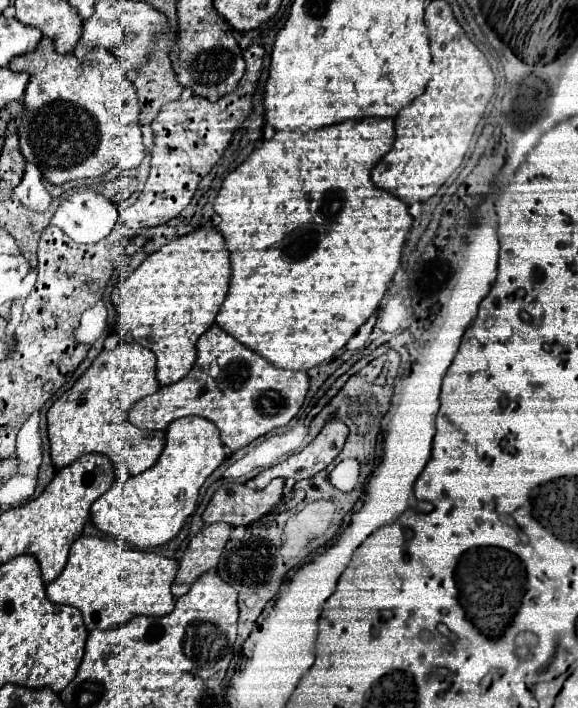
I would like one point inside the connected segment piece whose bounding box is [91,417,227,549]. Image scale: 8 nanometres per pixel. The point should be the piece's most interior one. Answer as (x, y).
(147, 510)

